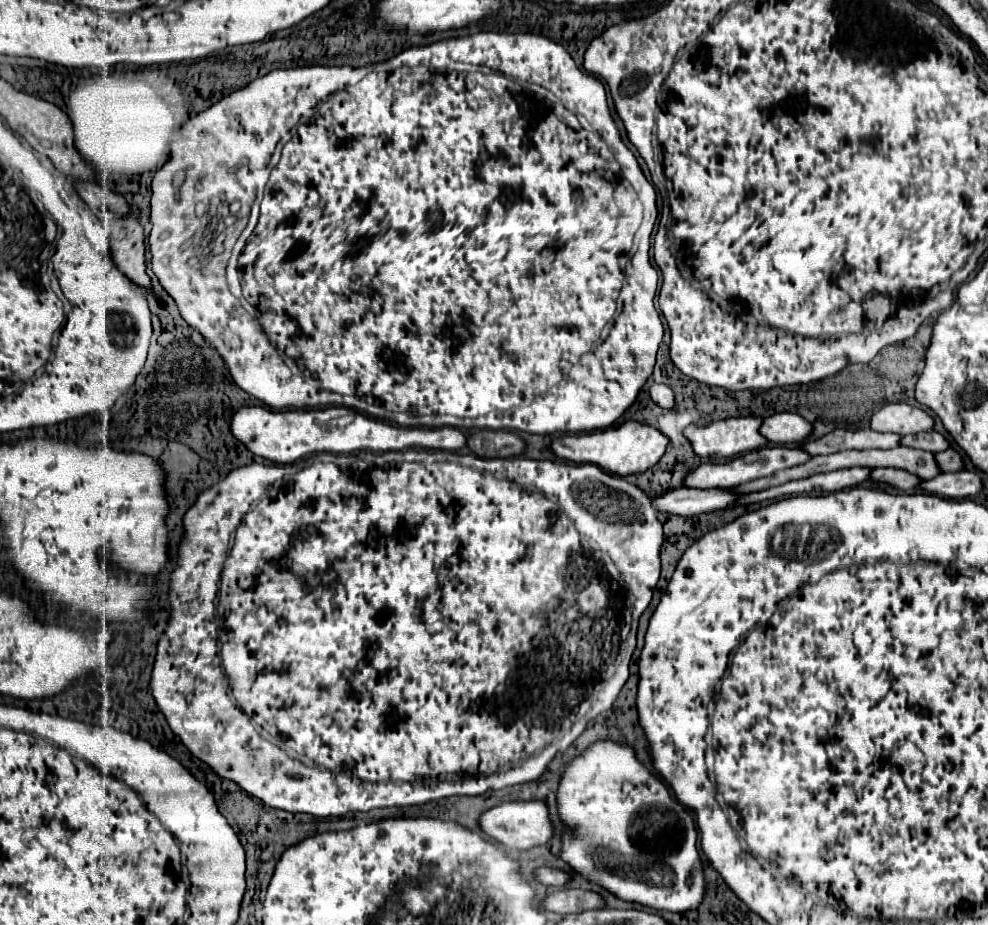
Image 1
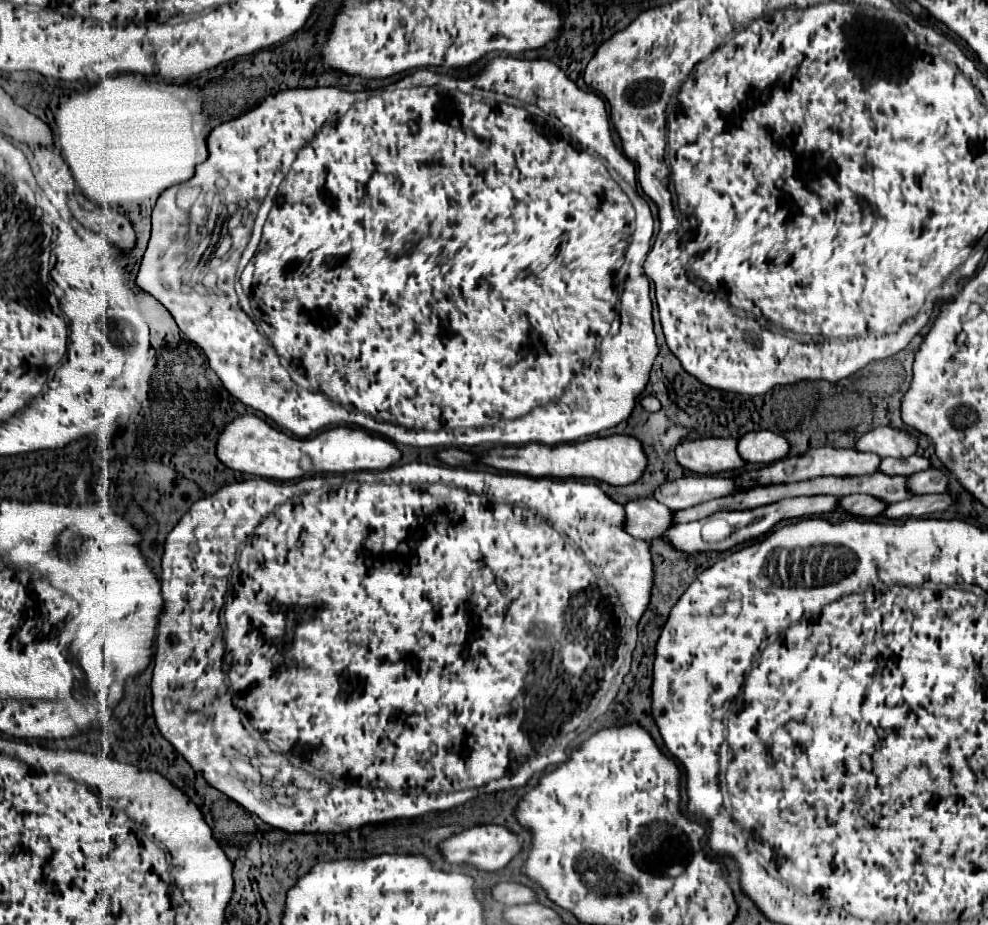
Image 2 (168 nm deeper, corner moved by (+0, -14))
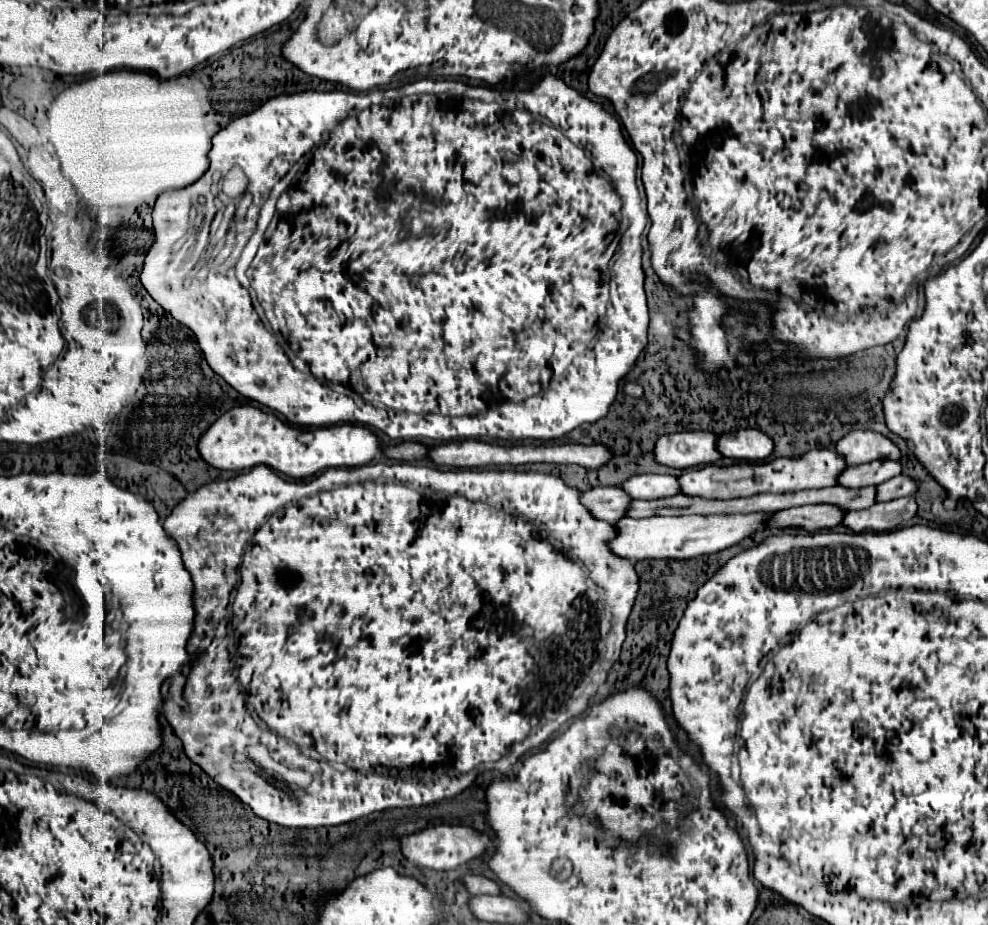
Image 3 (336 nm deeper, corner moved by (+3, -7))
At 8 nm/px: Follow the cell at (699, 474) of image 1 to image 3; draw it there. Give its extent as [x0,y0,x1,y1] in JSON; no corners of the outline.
[620,475,678,499]

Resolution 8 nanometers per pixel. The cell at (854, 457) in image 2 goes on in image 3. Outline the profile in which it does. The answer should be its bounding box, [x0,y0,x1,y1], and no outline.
[678,449,846,499]

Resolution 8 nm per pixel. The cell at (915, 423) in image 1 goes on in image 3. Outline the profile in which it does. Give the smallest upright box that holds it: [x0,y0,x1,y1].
[836,431,900,467]

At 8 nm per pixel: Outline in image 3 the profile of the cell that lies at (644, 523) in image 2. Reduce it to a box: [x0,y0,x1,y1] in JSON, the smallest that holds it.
[580,487,630,523]

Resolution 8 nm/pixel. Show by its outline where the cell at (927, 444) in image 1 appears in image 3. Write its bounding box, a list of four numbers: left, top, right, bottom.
[836,461,902,489]

